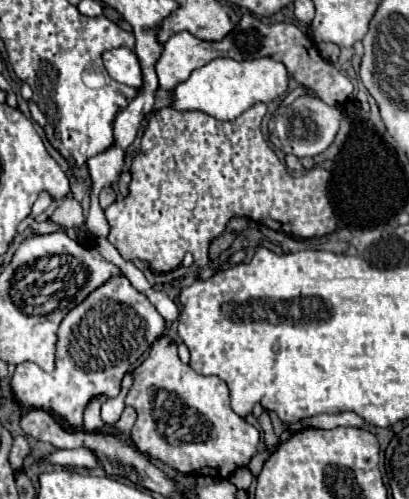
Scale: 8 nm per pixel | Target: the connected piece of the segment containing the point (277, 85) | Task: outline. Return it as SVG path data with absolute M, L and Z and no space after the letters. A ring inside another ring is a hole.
M216 58L196 68L184 82L172 90L170 106L174 110L200 110L218 120L234 120L256 102L270 102L282 96L288 88L288 72L282 64L270 58L236 62L230 58Z

